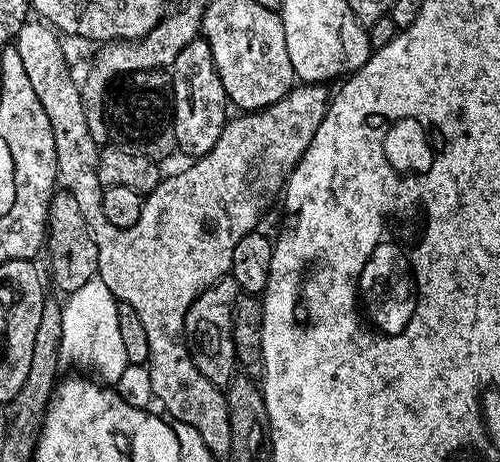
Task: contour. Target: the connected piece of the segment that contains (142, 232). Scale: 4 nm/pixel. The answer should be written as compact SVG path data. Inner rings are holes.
M30 19L23 24L22 29L18 32L16 44L20 51L20 59L24 63L24 67L28 71L28 79L32 82L32 87L36 91L36 95L40 99L40 107L44 107L44 111L48 115L48 123L52 123L52 131L56 139L56 159L58 160L58 179L61 188L65 192L70 193L76 199L76 203L80 203L80 212L83 213L87 227L90 228L90 234L94 236L94 242L98 248L98 272L96 276L107 284L108 290L111 291L117 302L123 301L128 303L128 307L132 307L136 311L136 315L140 315L140 323L144 323L144 332L148 335L148 347L150 348L150 359L148 362L148 370L151 375L151 391L156 401L163 405L169 416L175 422L191 425L200 436L206 440L207 445L217 446L217 441L222 443L230 440L230 416L228 415L228 403L226 402L225 392L219 386L211 383L207 377L200 375L200 371L196 367L196 363L190 357L190 350L186 348L184 334L184 319L188 307L192 307L192 303L201 293L208 287L212 287L212 283L216 283L221 277L227 276L232 267L232 251L236 251L236 243L240 243L240 239L244 239L244 235L255 232L259 228L258 216L262 213L262 208L266 205L266 197L274 197L283 192L286 184L287 176L291 169L298 164L298 160L304 155L304 151L312 143L312 135L316 135L316 127L320 127L320 123L324 123L324 115L330 106L331 90L322 83L298 83L290 90L286 96L278 100L274 105L270 105L267 109L257 111L246 111L242 117L231 116L227 120L224 131L220 131L220 139L216 139L216 147L212 147L212 151L208 151L203 157L191 160L190 166L187 169L182 169L179 173L174 173L171 177L163 176L159 180L158 185L151 193L145 194L142 202L142 219L137 221L132 227L121 229L120 227L112 227L112 223L108 223L108 219L104 219L104 207L102 206L102 191L103 186L98 178L98 150L99 145L92 139L92 131L88 131L88 123L84 119L84 103L82 102L82 91L79 82L74 82L74 77L70 74L70 65L66 62L66 53L62 50L63 38L51 26L43 23L38 19ZM250 165L254 165L254 181L250 181Z

